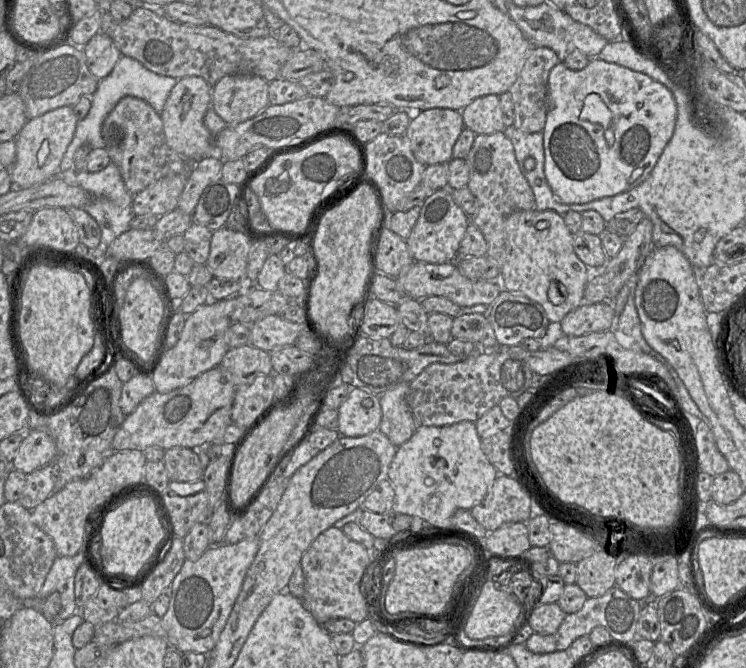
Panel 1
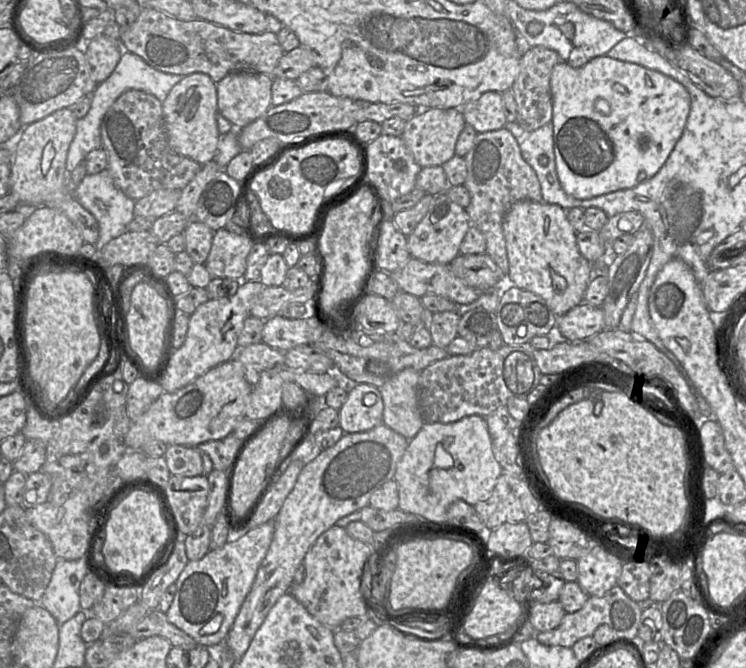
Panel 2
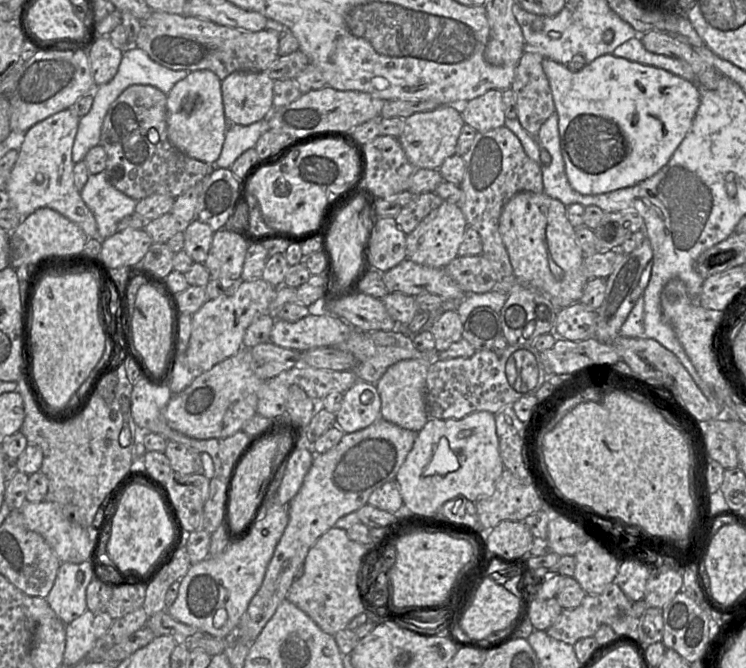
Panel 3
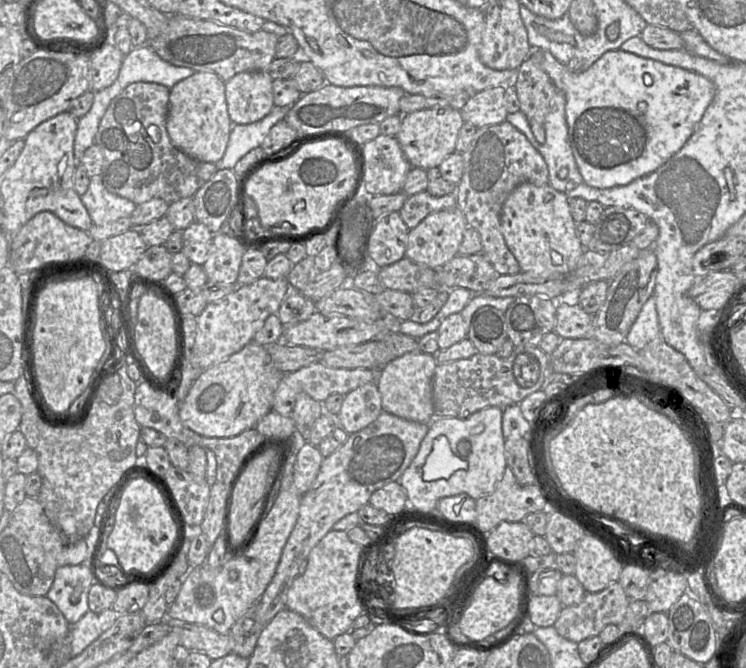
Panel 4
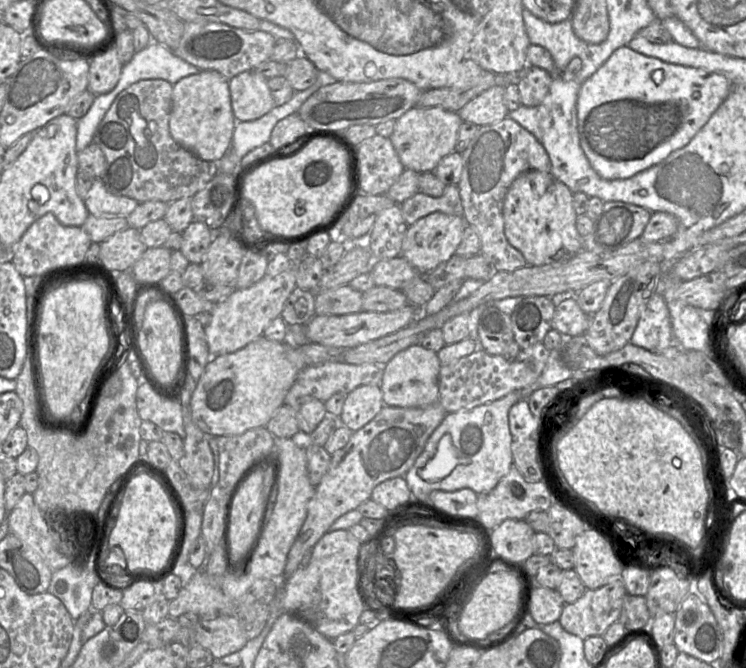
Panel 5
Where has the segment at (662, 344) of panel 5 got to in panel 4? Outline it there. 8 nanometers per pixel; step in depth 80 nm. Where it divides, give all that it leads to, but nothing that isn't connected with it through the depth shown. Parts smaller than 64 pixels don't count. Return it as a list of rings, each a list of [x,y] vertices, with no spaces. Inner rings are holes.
[[[652,295],[643,305],[625,339],[625,342],[636,350],[641,350],[650,342],[658,338],[660,338],[660,326],[656,301],[654,295]]]

